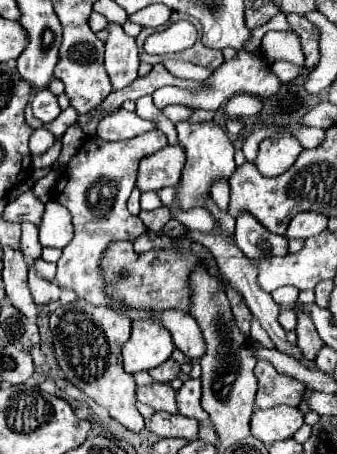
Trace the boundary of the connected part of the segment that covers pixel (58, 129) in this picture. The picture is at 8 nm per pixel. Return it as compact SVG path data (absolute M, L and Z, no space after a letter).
M68 106L66 110L60 112L60 116L58 116L54 122L46 124L46 128L48 128L56 138L60 138L76 120L78 120L78 112L76 112L72 106Z

